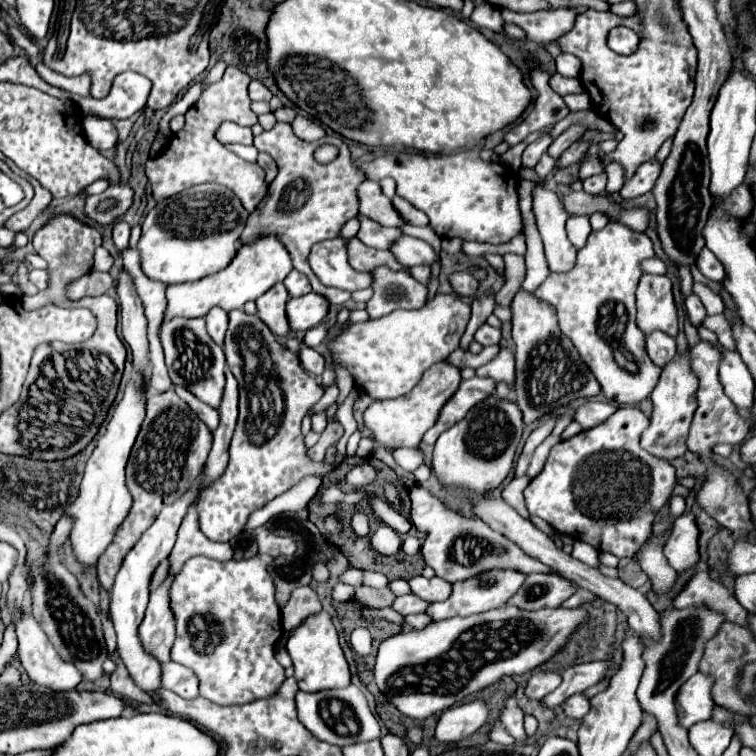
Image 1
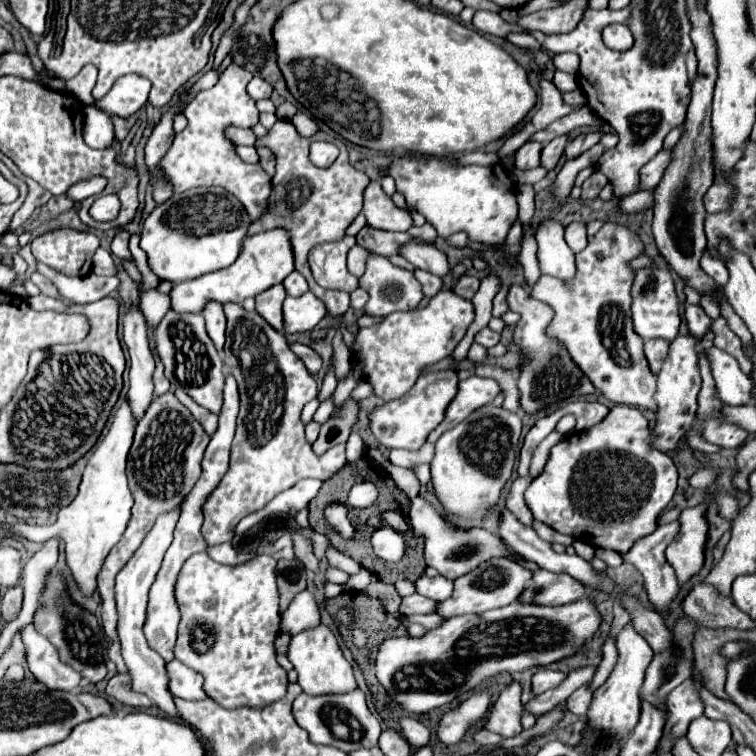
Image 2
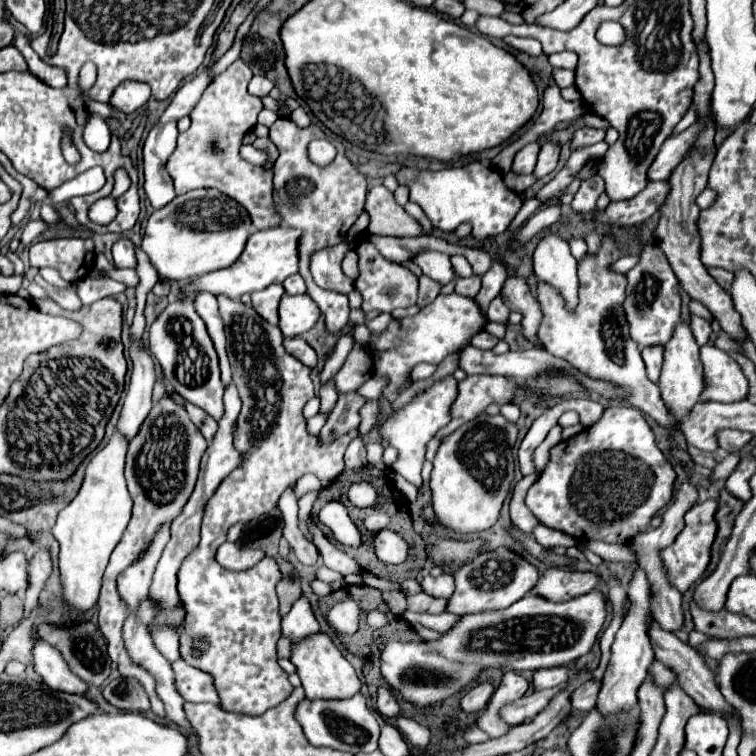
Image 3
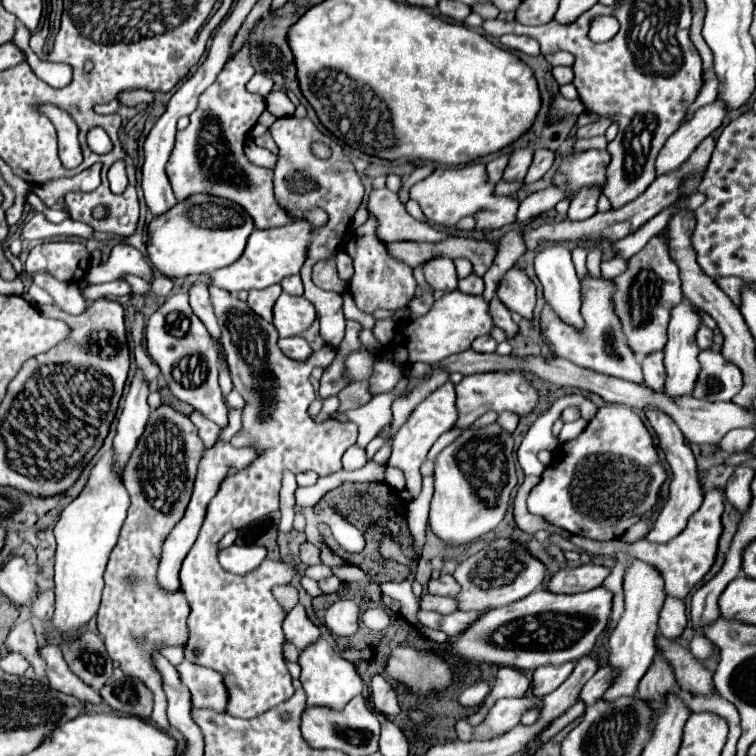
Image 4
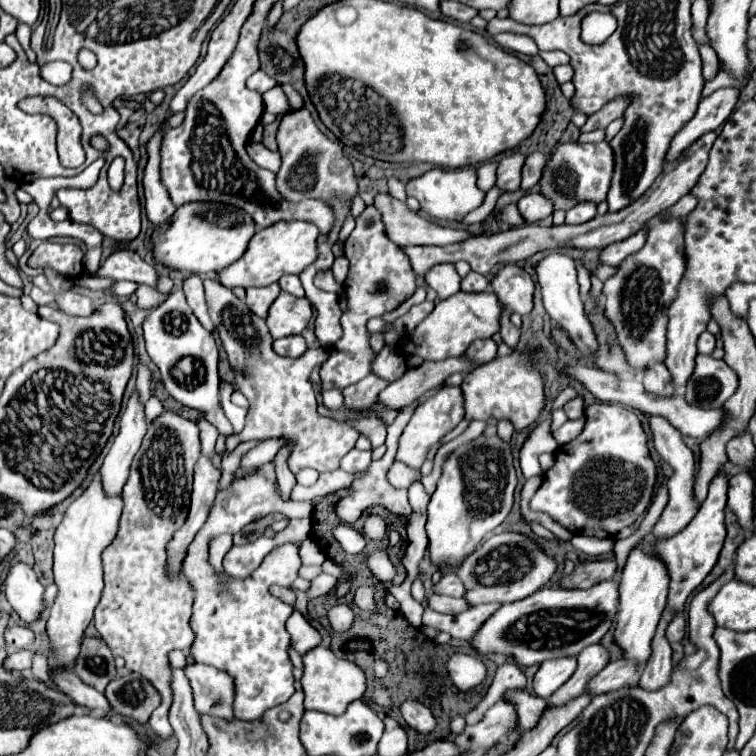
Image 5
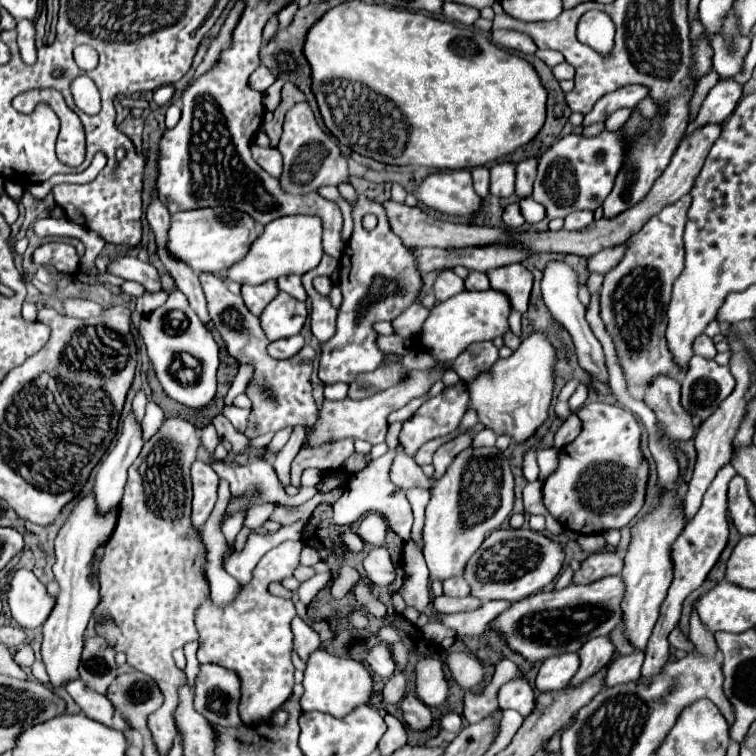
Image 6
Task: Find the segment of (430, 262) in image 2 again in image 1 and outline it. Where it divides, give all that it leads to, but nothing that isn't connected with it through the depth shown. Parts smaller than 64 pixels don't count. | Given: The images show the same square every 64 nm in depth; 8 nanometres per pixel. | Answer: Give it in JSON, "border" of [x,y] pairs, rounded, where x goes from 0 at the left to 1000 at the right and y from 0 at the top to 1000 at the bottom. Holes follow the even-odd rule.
{"border":[[[532,310],[526,317],[521,317],[521,323],[516,325],[516,333],[521,336],[521,341],[534,352],[534,354],[545,354],[553,349],[574,349],[577,344],[577,333],[574,328],[556,317],[556,315],[545,315]]]}

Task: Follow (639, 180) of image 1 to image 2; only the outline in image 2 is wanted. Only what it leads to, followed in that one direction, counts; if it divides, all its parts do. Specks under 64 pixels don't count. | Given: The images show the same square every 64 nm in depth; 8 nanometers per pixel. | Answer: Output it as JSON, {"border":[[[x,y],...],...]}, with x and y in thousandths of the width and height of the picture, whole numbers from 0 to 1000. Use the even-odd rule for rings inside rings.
{"border":[[[876,198],[857,217],[852,217],[852,222],[847,225],[847,251],[868,249],[868,241],[876,235],[881,220],[886,217],[884,212],[886,212],[886,201]]]}

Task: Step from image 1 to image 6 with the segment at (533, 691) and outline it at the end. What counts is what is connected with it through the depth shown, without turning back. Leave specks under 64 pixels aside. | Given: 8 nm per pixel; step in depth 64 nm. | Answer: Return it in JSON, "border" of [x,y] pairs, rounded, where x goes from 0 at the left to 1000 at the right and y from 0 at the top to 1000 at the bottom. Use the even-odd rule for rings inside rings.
{"border":[[[759,862],[720,873],[709,894],[709,910],[714,915],[730,915],[730,913],[749,910],[749,905],[765,889],[765,881],[767,881],[767,870]]]}

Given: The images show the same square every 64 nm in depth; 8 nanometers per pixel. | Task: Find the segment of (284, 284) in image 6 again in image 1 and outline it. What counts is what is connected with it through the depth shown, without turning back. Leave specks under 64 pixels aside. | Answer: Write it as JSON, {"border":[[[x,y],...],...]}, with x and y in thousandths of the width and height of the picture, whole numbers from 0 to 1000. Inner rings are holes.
{"border":[[[386,357],[381,362],[381,370],[376,370],[376,378],[381,381],[381,386],[384,386],[386,394],[394,394],[394,392],[402,392],[402,389],[413,386],[413,378],[410,378],[407,368],[402,362],[392,360],[392,357]]]}

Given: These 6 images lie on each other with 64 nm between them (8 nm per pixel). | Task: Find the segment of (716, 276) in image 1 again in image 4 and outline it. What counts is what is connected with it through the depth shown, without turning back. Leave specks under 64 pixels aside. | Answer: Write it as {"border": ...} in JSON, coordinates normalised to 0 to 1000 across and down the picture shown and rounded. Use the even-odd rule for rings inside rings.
{"border":[[[952,365],[952,368],[947,368],[947,376],[971,397],[971,402],[976,405],[979,402],[979,381],[984,381],[987,376],[984,376],[984,370],[979,370],[979,368],[974,368],[974,365]]]}

